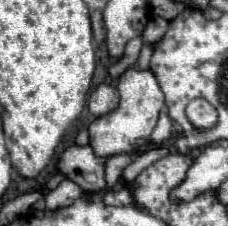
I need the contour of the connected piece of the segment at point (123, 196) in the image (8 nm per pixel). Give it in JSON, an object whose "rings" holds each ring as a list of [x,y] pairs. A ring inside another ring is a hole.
{"rings":[[[120,188],[120,190],[106,190],[104,192],[104,202],[110,206],[128,206],[132,204],[132,194],[128,188]]]}

